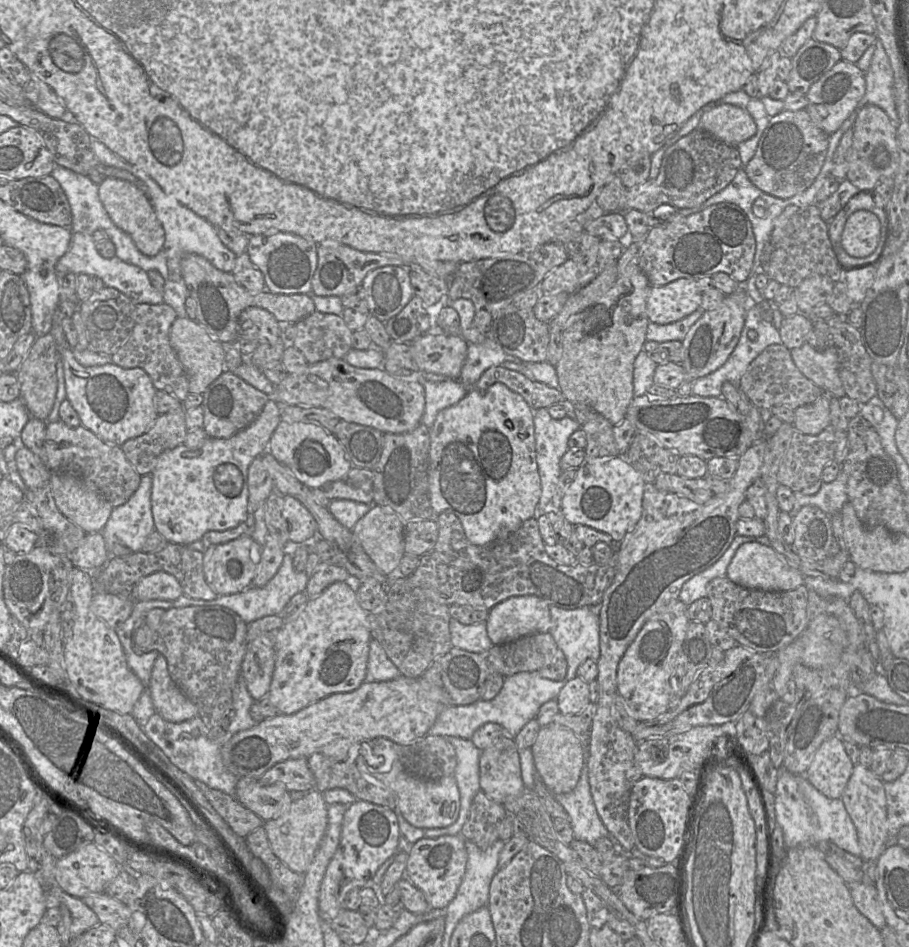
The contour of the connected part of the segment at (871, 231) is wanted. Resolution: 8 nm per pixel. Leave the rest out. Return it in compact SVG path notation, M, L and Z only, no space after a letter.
M857 210L846 220L841 245L853 258L866 258L877 248L880 239L880 221L868 210Z

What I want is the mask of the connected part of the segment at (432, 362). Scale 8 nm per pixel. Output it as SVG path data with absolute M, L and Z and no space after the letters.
M432 331L411 342L419 371L459 380L468 343L458 333Z

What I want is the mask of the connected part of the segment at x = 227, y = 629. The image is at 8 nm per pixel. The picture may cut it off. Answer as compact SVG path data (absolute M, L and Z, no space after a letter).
M219 605L188 606L165 610L157 630L157 638L145 652L158 651L168 663L168 671L174 683L197 707L198 715L207 726L210 740L221 738L235 716L233 691L236 687L247 647L247 624L232 610Z

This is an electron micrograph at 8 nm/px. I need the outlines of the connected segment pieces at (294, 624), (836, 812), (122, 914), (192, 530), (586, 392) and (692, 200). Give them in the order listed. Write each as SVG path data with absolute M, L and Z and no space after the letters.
M335 582L320 595L310 598L299 612L285 619L274 645L276 660L268 696L279 714L294 714L331 694L359 688L366 677L371 639L367 612L360 606L357 593L346 582Z
M784 768L778 769L779 777L775 791L775 811L777 823L783 829L787 849L805 844L831 841L842 850L861 855L858 834L841 799L830 799L821 794L805 777L794 775Z
M104 892L87 895L82 901L93 910L100 923L107 924L116 931L129 921L131 915L129 907Z
M270 398L263 407L263 410L261 411L259 416L248 427L241 430L231 438L219 439L208 437L204 442L203 446L201 447L201 449L199 450L190 450L183 444L172 450L162 453L157 458L156 465L151 473L152 478L151 505L155 523L155 530L157 530L163 537L165 537L165 539L169 543L189 546L192 542L201 540L203 535L209 531L225 531L235 528L239 524L243 523L248 517L248 503L249 503L248 468L255 458L261 456L264 452L268 451L269 441L280 421L281 416L278 403L273 398Z
M638 265L617 276L613 286L598 300L580 313L572 315L562 330L562 357L556 365L559 389L566 400L590 407L614 426L626 419L626 412L634 397L634 361L643 349L650 323L646 304L652 286Z
M696 129L681 137L665 151L656 179L648 179L642 184L627 188L624 209L651 213L663 204L679 209L700 206L728 186L740 168L742 162L736 146L722 142L706 131Z

